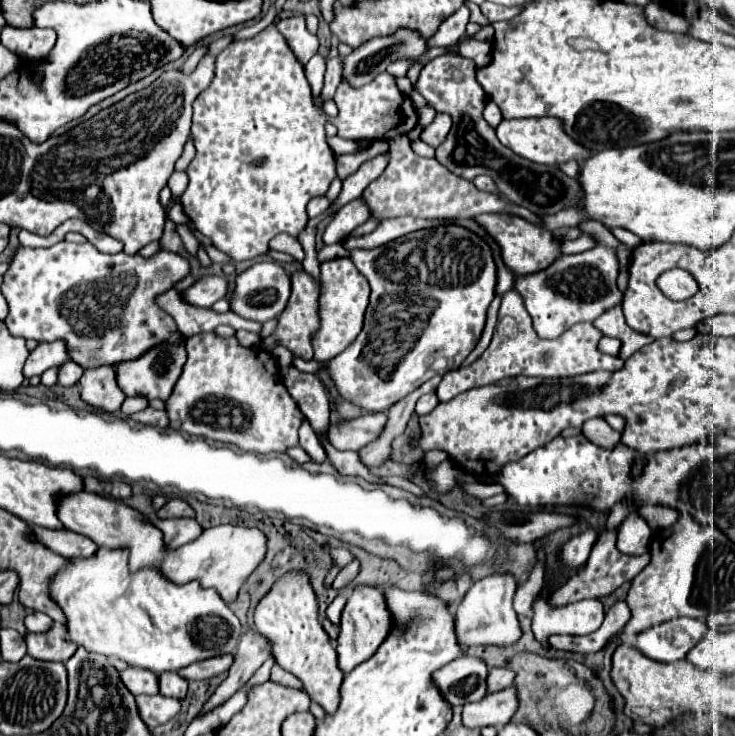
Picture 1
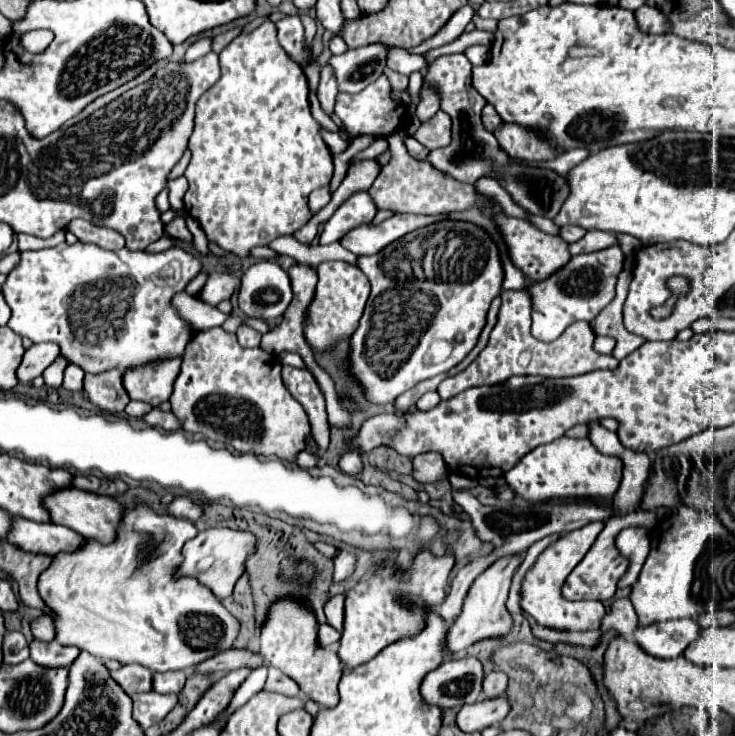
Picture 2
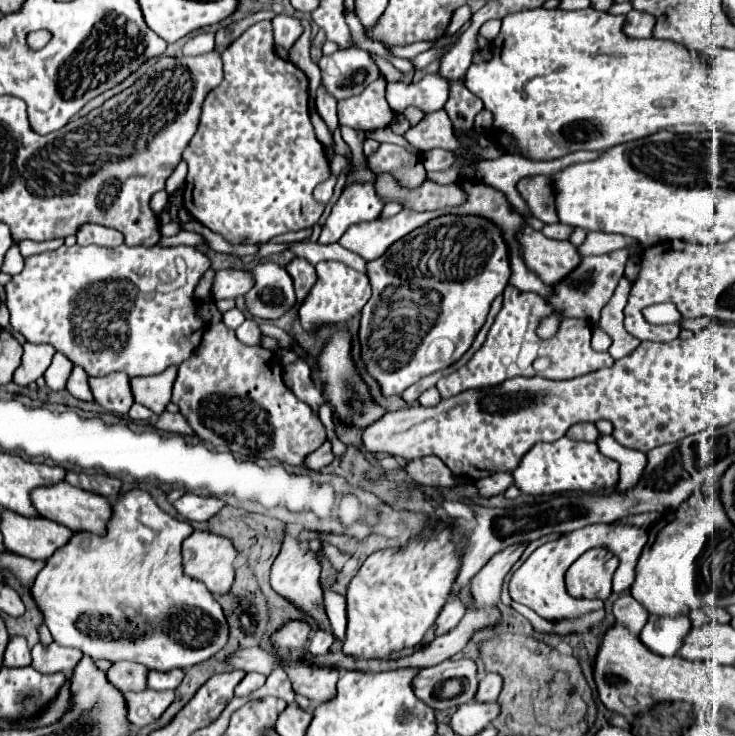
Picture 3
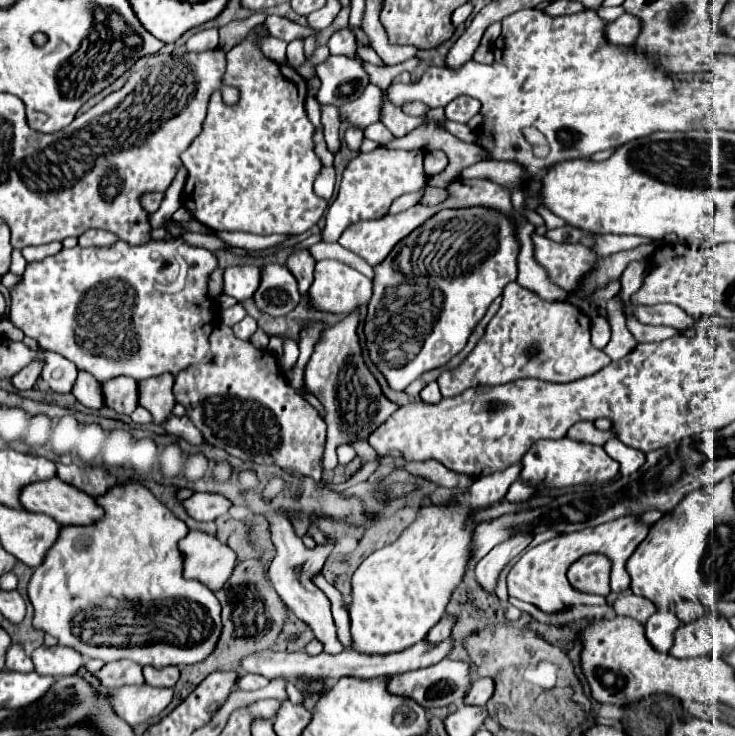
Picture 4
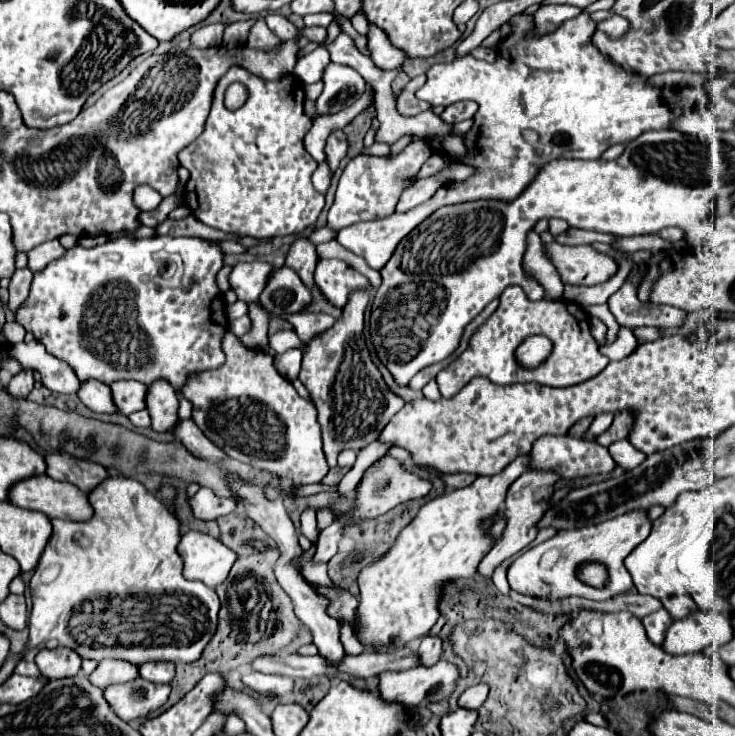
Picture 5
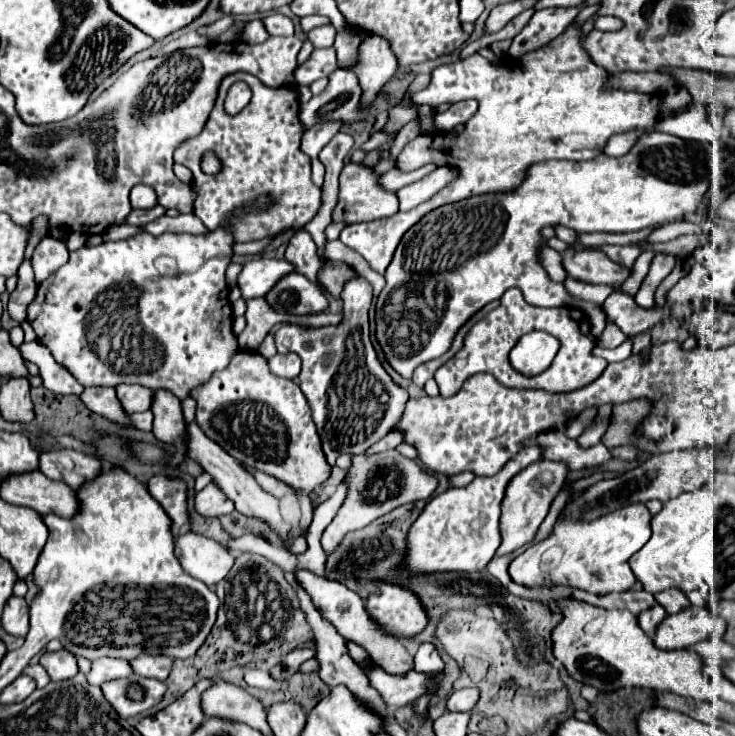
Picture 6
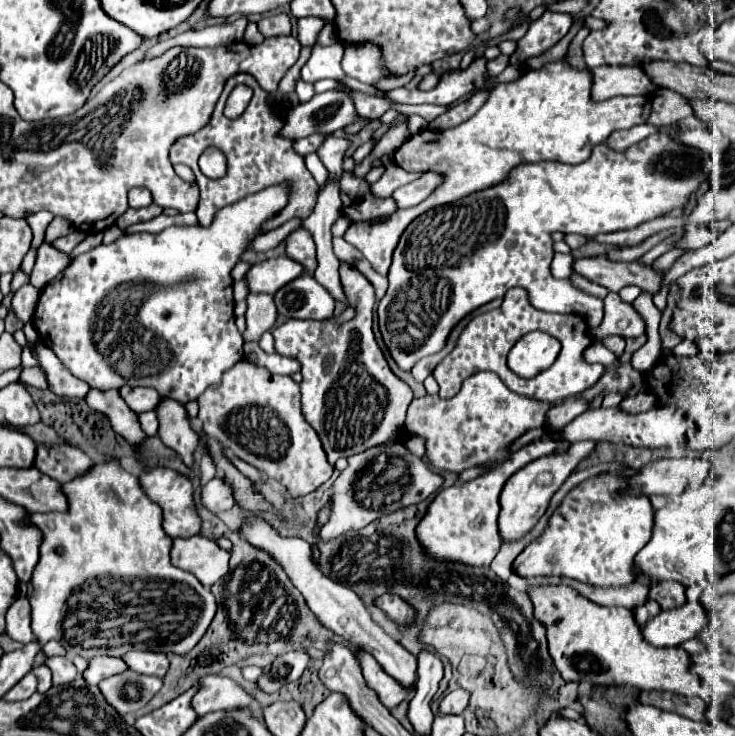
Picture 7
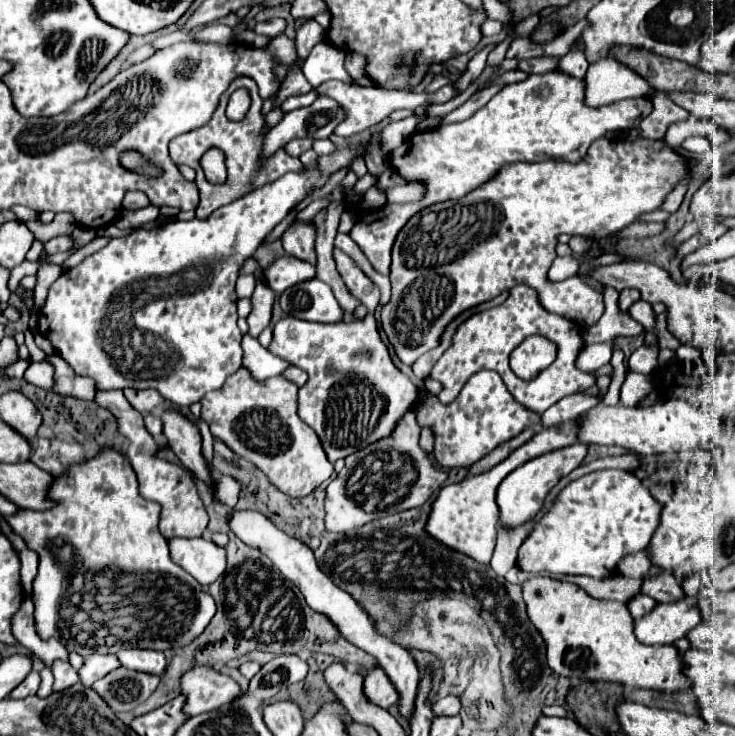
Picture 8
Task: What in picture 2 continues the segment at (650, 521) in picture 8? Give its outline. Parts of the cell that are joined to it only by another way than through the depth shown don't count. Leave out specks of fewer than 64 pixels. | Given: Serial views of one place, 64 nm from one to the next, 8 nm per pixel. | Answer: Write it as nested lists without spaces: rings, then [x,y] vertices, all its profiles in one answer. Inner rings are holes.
[[[592,522],[580,530],[560,536],[554,544],[550,544],[546,550],[540,552],[540,556],[536,558],[532,568],[522,578],[520,606],[524,610],[528,610],[540,624],[544,624],[548,628],[558,628],[558,630],[598,630],[600,628],[600,620],[604,616],[602,602],[598,602],[598,600],[580,600],[580,602],[566,600],[562,596],[562,582],[572,572],[572,568],[584,558],[584,554],[590,550],[590,546],[596,542],[602,528],[604,528],[602,522]],[[624,528],[616,536],[616,548],[628,560],[628,570],[618,582],[618,588],[631,587],[637,580],[644,558],[650,552],[650,538],[646,528]]]

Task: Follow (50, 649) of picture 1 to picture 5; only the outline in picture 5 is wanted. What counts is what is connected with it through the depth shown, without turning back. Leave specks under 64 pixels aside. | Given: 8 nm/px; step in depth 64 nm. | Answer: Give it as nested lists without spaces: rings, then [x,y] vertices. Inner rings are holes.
[[[62,646],[54,650],[40,650],[36,656],[36,664],[40,666],[40,672],[50,680],[76,676],[80,672],[80,662],[82,658],[74,650]]]

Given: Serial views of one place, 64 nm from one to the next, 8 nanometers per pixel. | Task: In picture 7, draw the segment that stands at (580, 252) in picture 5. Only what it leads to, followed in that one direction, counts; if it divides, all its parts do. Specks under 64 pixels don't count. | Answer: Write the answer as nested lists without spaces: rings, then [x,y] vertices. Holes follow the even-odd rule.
[[[606,256],[576,260],[574,270],[612,292],[620,292],[624,286],[638,286],[642,292],[654,296],[662,288],[664,280],[662,272],[642,264],[640,260],[612,262]]]

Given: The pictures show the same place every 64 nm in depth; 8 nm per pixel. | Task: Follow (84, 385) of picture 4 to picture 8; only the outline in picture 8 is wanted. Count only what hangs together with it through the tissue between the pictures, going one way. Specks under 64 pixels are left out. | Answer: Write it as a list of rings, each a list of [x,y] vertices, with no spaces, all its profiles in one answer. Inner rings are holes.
[[[110,390],[110,392],[100,392],[96,394],[96,402],[104,408],[108,408],[116,418],[118,418],[118,430],[130,440],[130,448],[126,452],[138,482],[140,482],[140,494],[148,500],[156,500],[162,506],[160,514],[160,534],[170,540],[176,536],[182,538],[196,538],[202,536],[206,526],[208,526],[208,512],[204,508],[202,498],[198,496],[198,488],[192,480],[192,474],[184,470],[182,466],[168,462],[164,458],[158,458],[158,444],[156,440],[148,434],[142,414],[130,406],[122,390]]]

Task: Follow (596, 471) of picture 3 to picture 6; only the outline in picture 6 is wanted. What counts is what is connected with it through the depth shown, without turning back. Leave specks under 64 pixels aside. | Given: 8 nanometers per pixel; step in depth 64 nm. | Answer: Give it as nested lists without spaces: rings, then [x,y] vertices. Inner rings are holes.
[[[548,430],[538,434],[536,442],[544,448],[544,458],[548,460],[564,460],[570,470],[582,470],[588,466],[600,466],[602,462],[610,460],[608,448],[600,442],[598,446],[592,446],[588,450],[580,448],[578,442],[572,442],[570,438],[564,438],[558,430]]]

